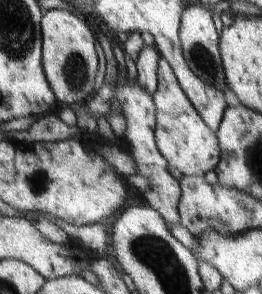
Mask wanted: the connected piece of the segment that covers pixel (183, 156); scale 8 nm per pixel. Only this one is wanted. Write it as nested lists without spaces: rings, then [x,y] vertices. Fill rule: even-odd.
[[[162,57],[160,62],[159,80],[157,92],[154,94],[158,121],[156,139],[159,150],[168,160],[168,164],[184,176],[203,177],[207,172],[215,171],[222,159],[218,133],[197,112],[197,108],[183,90],[174,68],[165,57]]]

